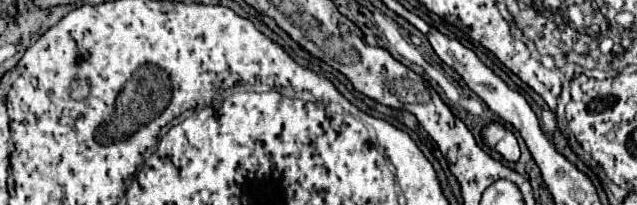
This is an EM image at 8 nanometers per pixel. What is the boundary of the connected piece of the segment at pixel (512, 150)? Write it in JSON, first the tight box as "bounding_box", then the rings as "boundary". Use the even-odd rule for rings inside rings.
{"bounding_box":[493,130,519,162],"boundary":[[[507,130],[505,136],[493,148],[509,162],[517,162],[519,160],[519,144],[517,144],[517,138],[515,138],[515,134],[511,130]]]}

